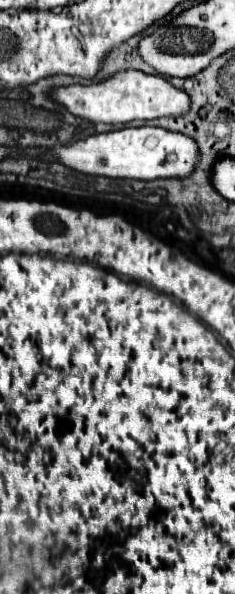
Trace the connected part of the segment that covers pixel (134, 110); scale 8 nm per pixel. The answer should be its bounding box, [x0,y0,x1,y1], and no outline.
[57,70,191,124]

